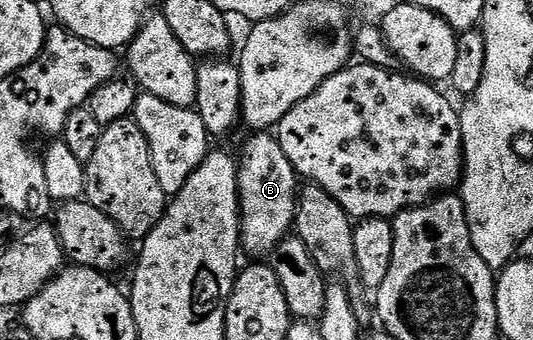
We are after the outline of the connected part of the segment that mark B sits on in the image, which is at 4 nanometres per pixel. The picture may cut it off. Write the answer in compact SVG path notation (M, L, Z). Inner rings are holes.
M253 134L239 151L237 191L241 209L240 247L257 258L260 252L272 253L281 240L290 235L297 219L299 177L291 166L283 146L273 134Z

